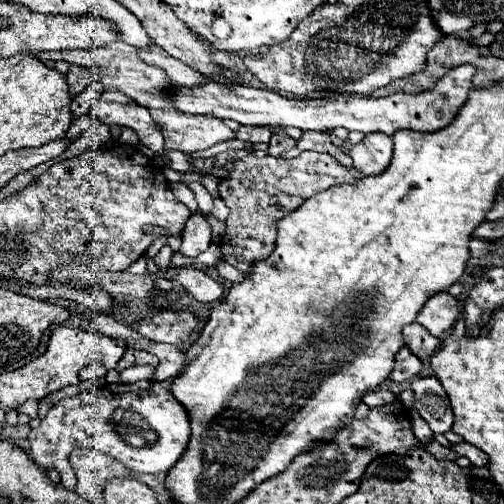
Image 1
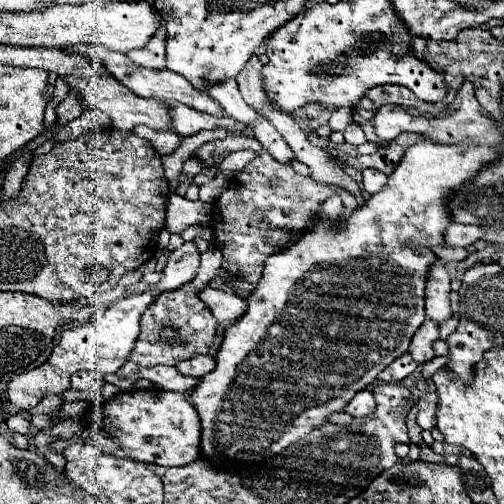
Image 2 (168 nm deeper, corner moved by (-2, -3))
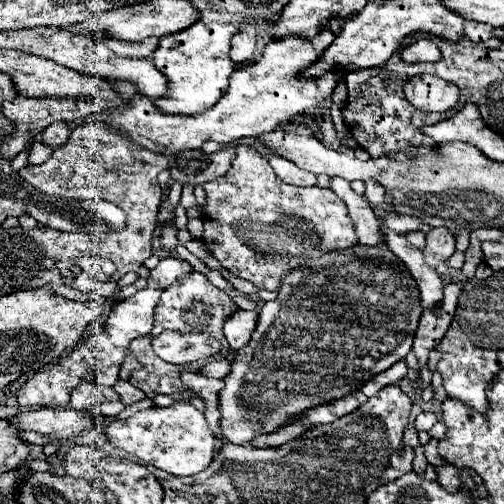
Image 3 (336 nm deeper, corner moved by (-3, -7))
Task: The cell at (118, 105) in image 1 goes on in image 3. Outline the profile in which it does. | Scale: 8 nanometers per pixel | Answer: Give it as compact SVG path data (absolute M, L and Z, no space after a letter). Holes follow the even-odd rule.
M37 140L31 146L31 152L29 152L29 164L41 164L41 162L45 162L51 156L51 152L53 152L53 148L49 148L43 140Z

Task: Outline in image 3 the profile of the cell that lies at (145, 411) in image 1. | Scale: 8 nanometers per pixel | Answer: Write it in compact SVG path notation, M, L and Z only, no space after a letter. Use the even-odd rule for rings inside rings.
M177 400L167 408L151 406L139 410L131 418L111 422L111 444L137 456L145 464L153 464L175 476L191 476L201 472L219 448L219 438L213 436L205 414L191 402Z

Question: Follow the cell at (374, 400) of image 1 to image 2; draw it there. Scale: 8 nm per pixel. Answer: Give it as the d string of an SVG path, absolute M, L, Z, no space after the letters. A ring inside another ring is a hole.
M370 390L358 392L358 394L346 404L346 408L344 408L342 412L350 414L350 416L368 416L368 414L372 414L372 412L374 412L374 396L372 396L372 392L370 392Z

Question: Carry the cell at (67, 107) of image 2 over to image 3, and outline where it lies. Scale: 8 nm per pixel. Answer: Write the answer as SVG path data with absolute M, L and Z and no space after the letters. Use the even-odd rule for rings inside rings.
M53 122L45 132L43 132L43 142L47 142L49 146L57 148L61 144L65 144L65 140L69 138L71 128L67 122Z

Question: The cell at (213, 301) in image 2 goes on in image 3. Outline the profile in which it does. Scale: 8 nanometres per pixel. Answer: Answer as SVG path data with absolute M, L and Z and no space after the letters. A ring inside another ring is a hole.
M237 308L235 312L231 312L227 316L227 320L225 320L225 338L227 338L233 352L243 348L249 342L251 332L255 330L255 324L257 324L257 312L255 310Z

